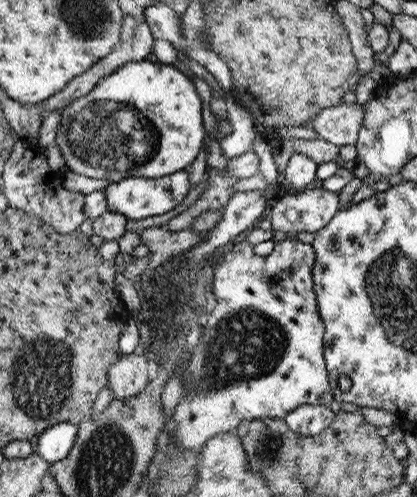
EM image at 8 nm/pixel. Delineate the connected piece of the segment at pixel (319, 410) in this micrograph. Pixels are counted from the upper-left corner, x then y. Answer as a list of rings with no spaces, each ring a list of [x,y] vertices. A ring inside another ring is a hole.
[[[303,405],[285,416],[290,429],[301,436],[316,436],[334,423],[336,414],[329,405]]]

